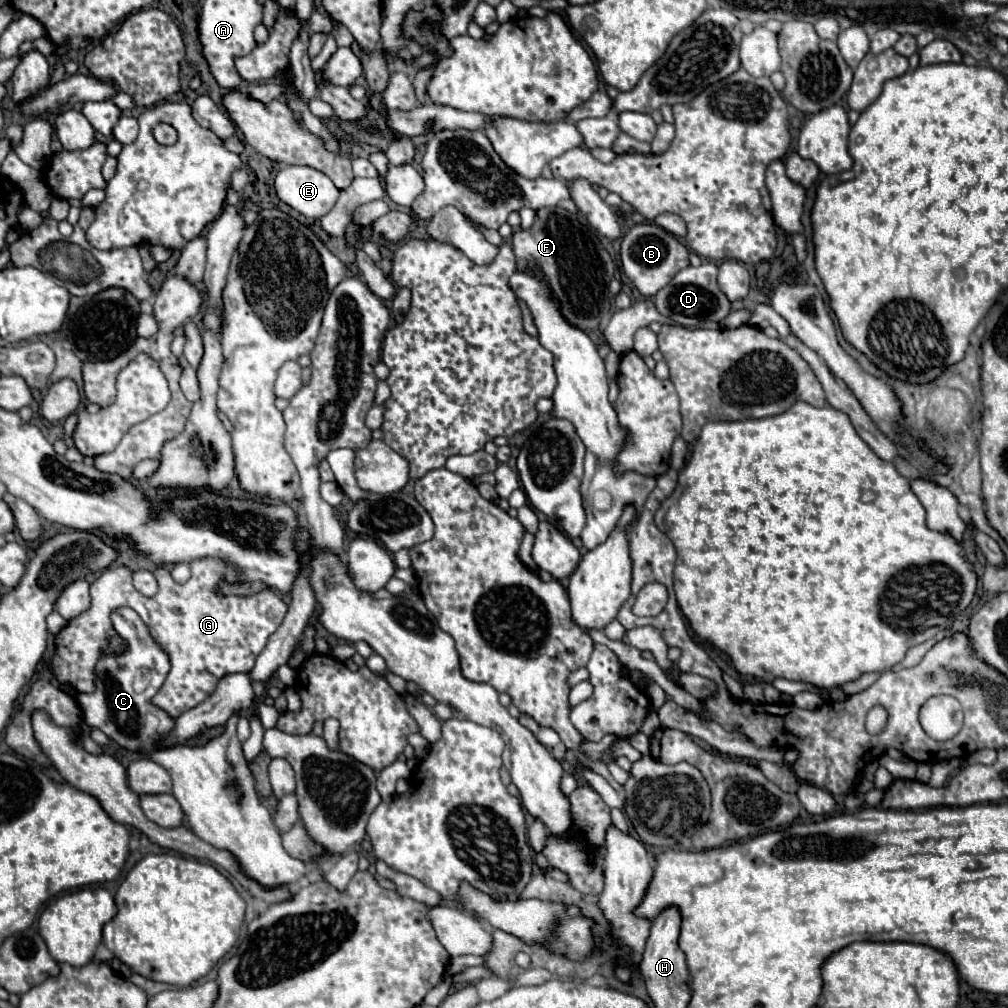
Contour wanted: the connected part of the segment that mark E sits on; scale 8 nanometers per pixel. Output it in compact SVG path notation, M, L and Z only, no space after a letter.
M284 165L276 179L274 189L280 201L308 219L320 219L338 201L340 191L320 171L310 167Z

